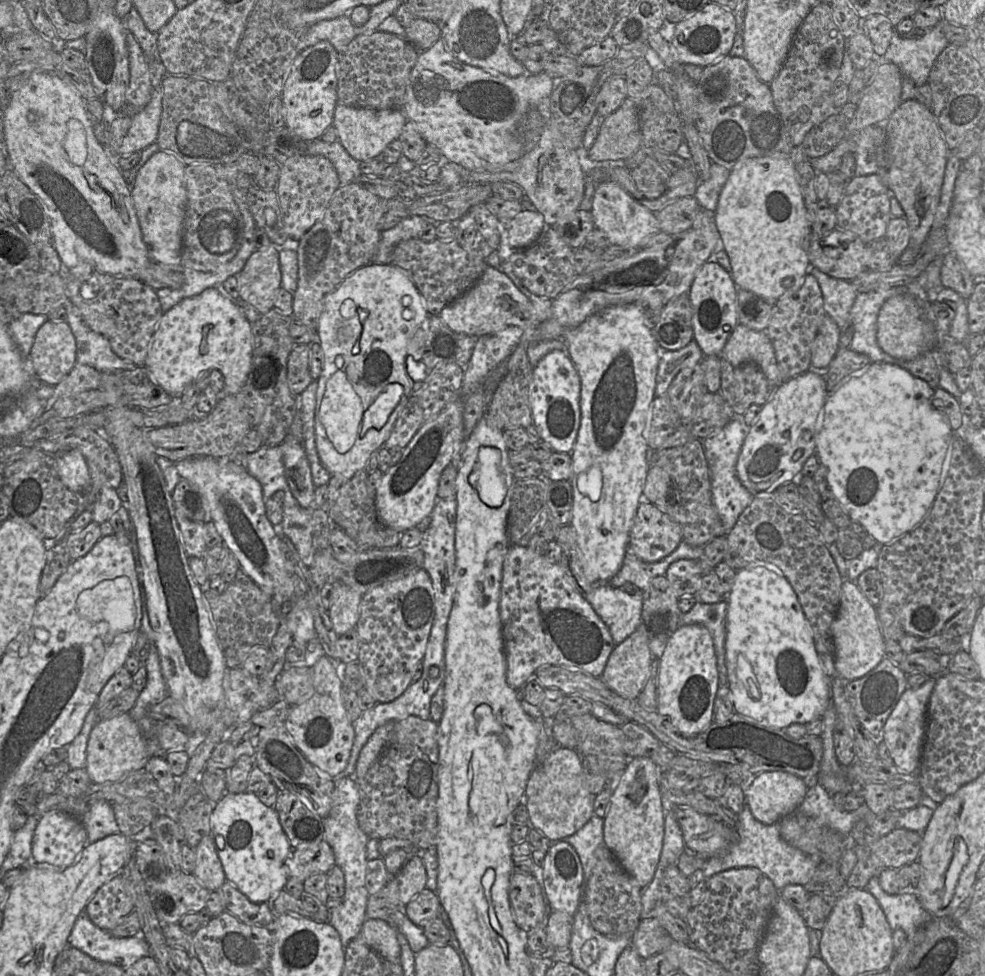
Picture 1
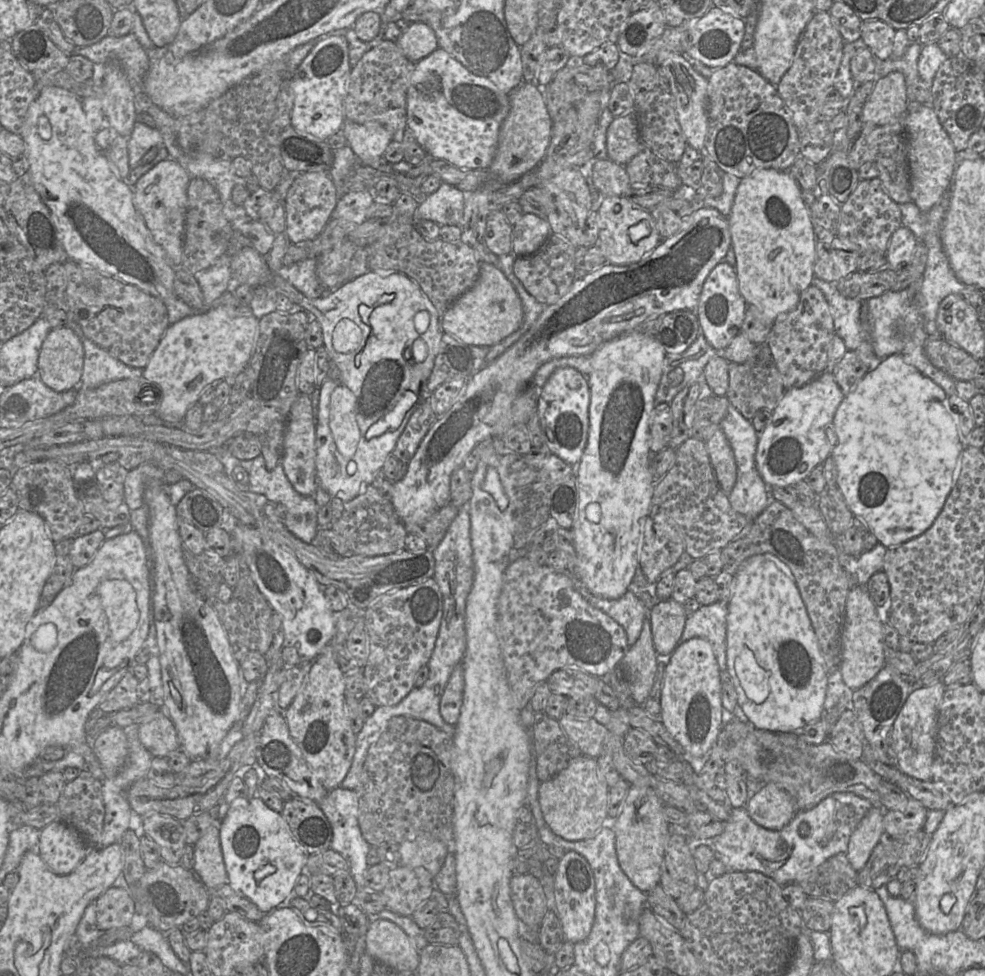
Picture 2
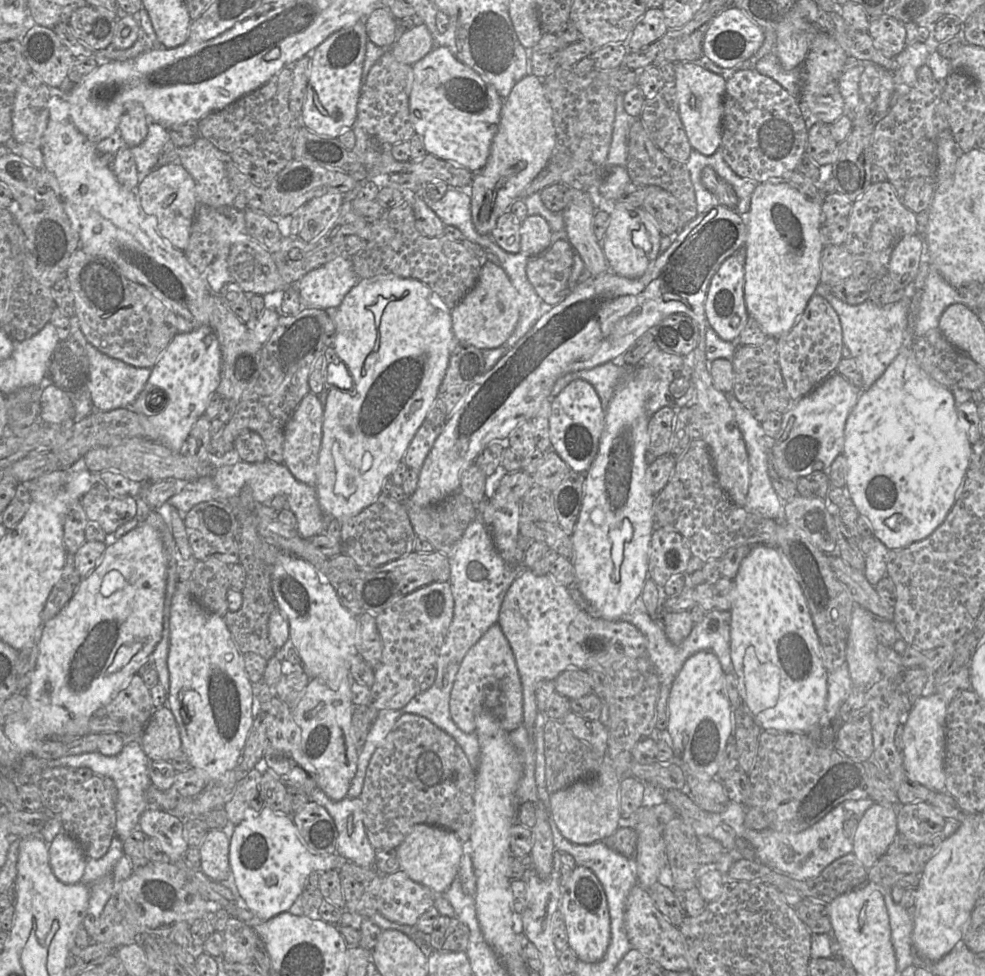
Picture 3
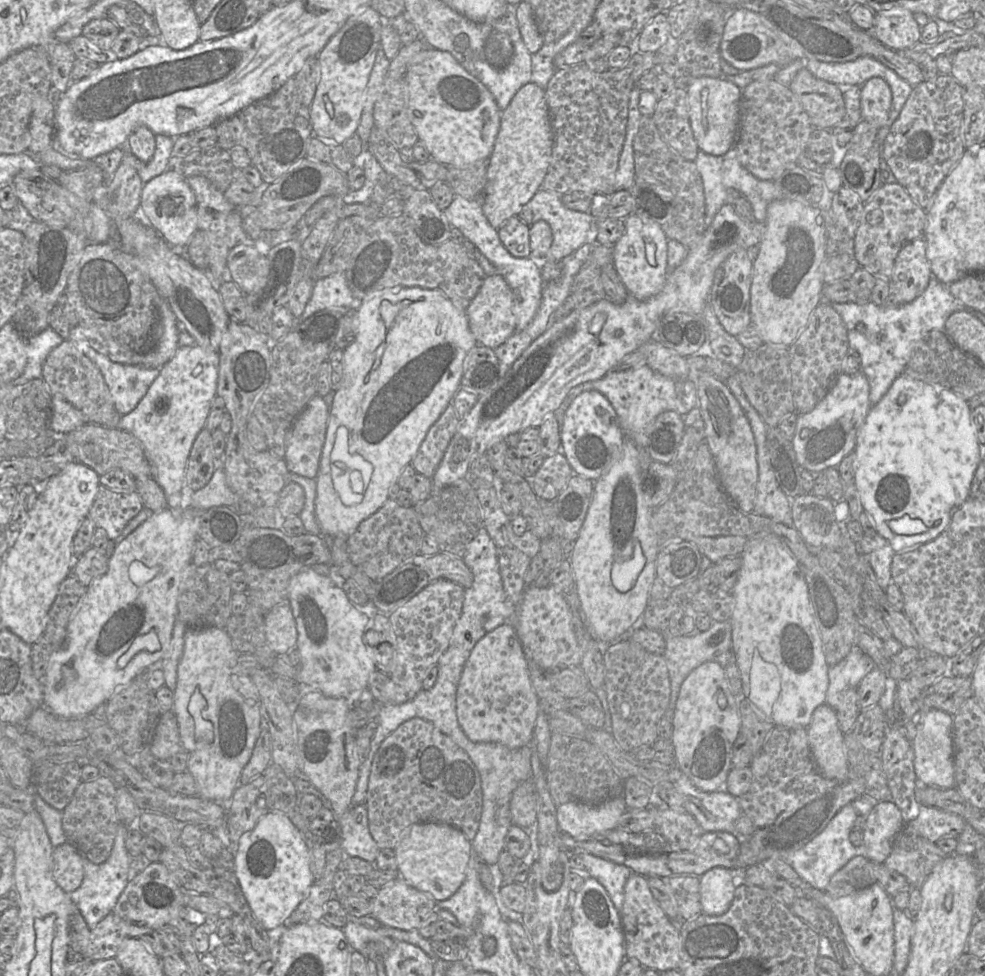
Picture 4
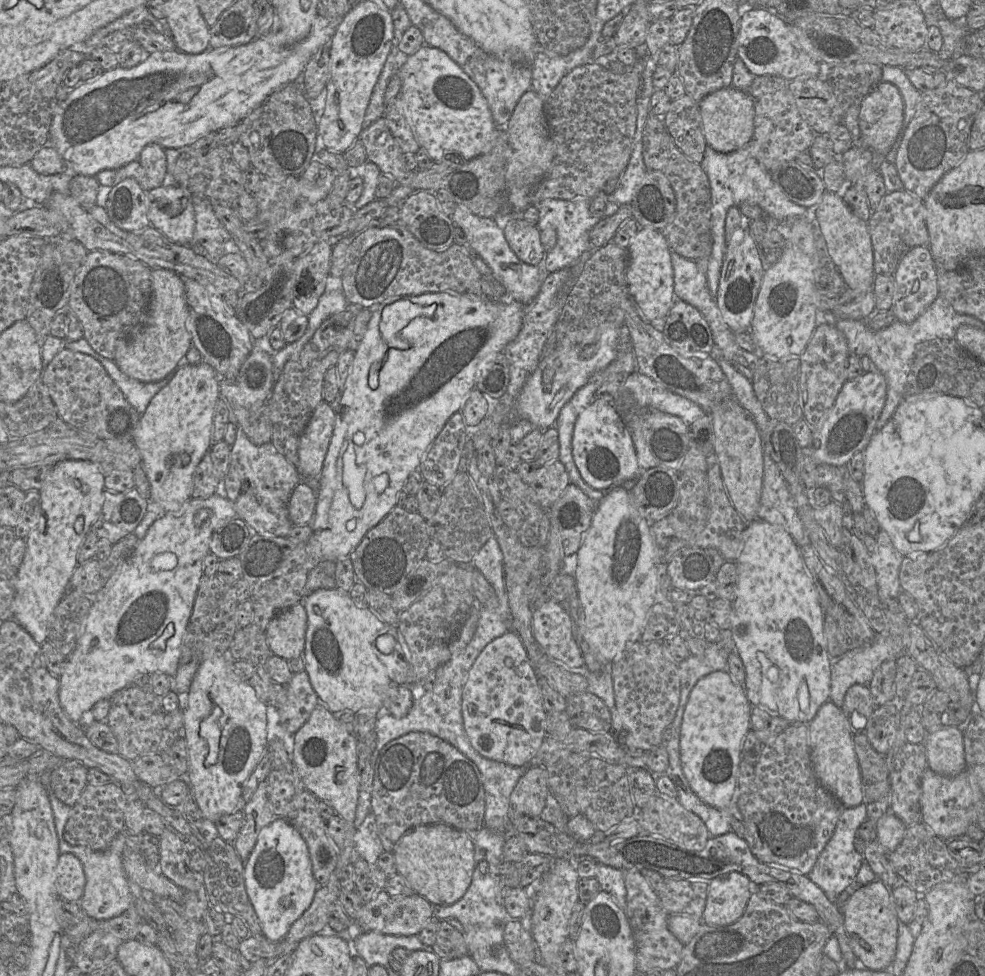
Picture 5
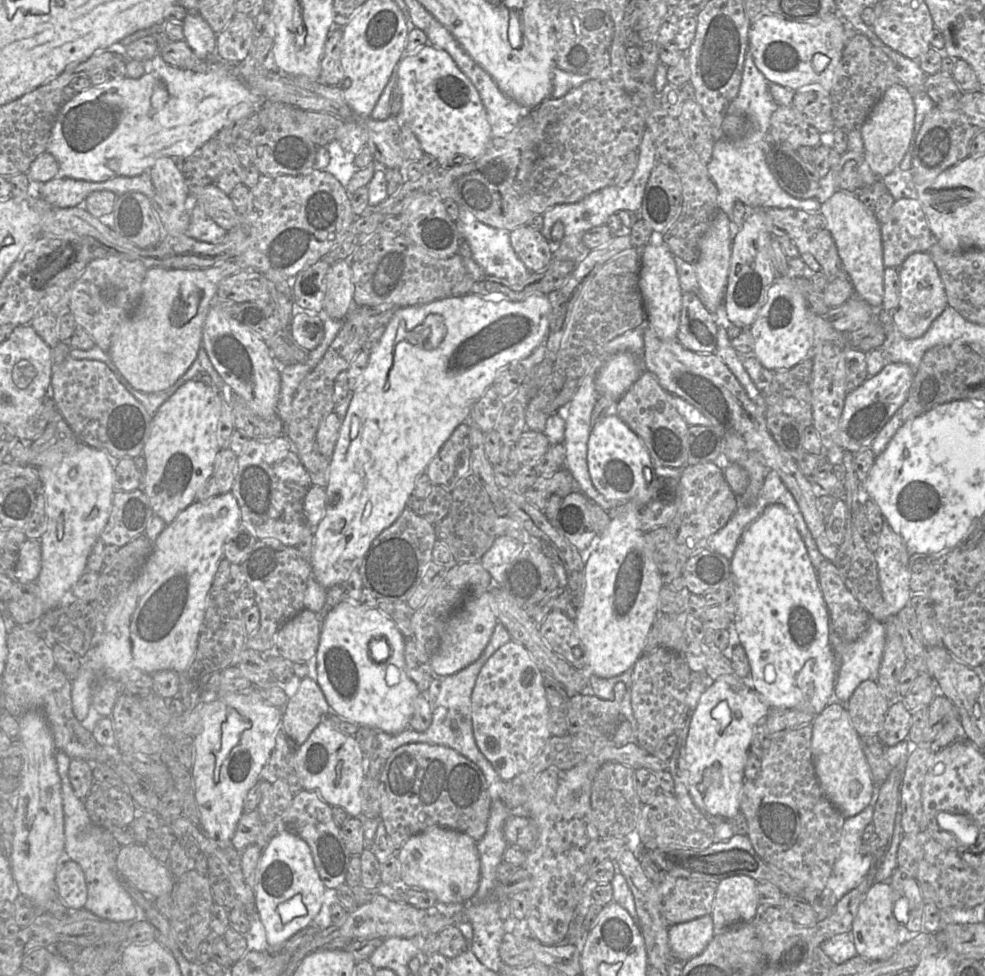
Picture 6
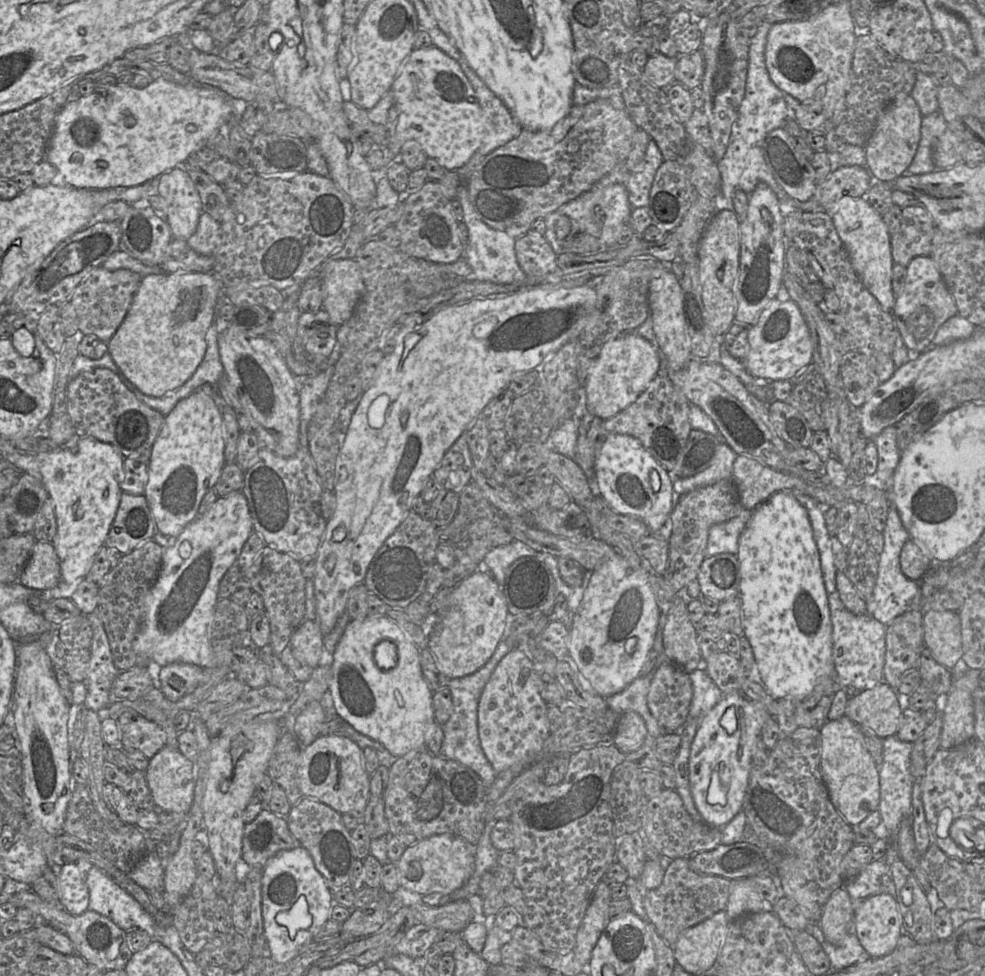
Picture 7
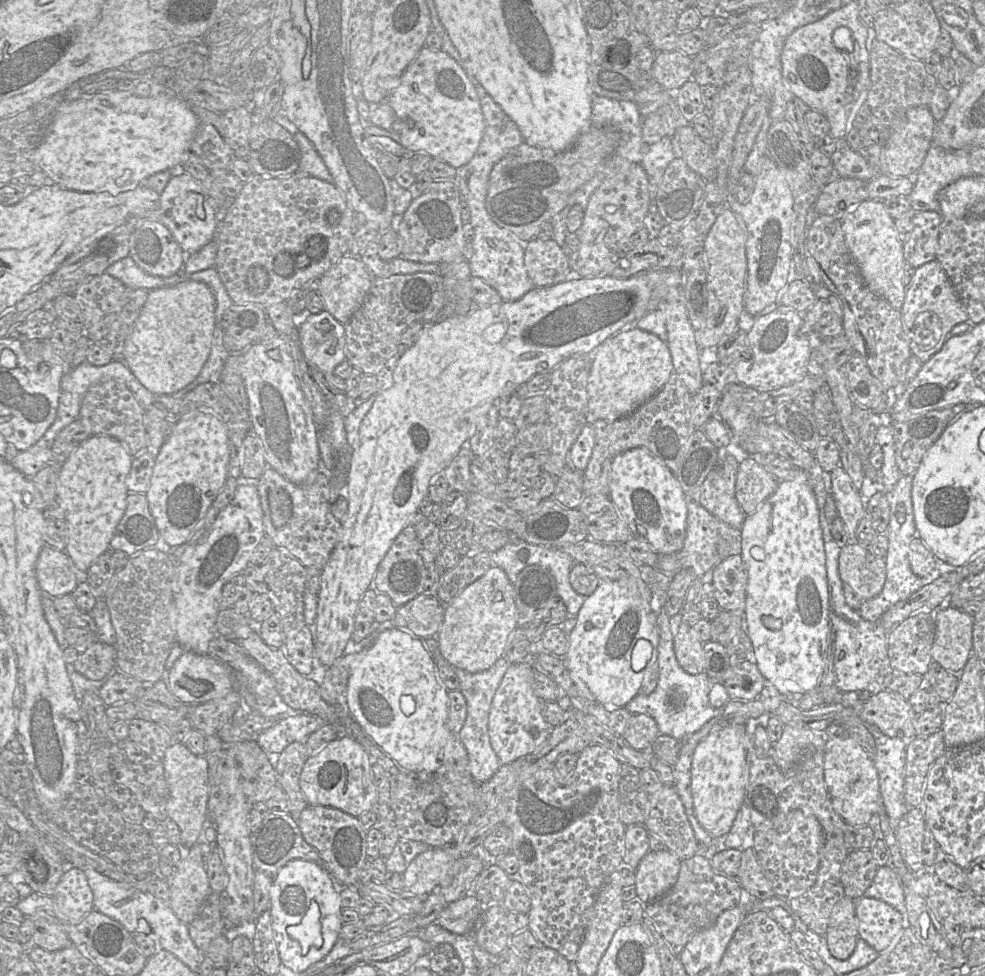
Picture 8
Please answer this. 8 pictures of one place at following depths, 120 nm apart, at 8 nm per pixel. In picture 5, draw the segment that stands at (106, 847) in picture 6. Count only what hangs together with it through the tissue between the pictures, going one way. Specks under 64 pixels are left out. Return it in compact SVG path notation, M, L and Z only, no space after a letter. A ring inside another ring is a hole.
M45 770L43 772L34 773L34 775L27 775L26 778L37 778L47 791L53 811L60 853L74 854L83 865L86 885L83 896L79 901L81 908L87 917L95 920L108 920L119 916L131 905L134 905L135 902L134 893L131 890L131 882L125 874L122 863L123 855L126 850L123 831L114 837L109 847L104 851L95 851L89 847L69 844L64 838L64 829L71 813L71 807L61 802L55 795L51 787L50 775L51 771Z

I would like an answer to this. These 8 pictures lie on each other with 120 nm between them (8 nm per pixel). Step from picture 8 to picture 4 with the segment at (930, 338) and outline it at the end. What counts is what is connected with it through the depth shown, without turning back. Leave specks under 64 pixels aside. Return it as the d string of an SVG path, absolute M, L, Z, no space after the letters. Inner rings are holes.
M921 237L908 242L899 251L889 281L894 283L902 305L920 296L932 277L926 255L926 240Z

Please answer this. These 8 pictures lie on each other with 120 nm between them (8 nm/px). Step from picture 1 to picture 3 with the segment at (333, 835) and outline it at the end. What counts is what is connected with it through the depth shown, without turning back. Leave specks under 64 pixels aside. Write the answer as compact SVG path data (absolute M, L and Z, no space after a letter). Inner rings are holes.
M320 788L309 793L309 799L323 806L338 830L336 853L363 868L374 867L375 849L366 834L363 802L360 798L330 799Z

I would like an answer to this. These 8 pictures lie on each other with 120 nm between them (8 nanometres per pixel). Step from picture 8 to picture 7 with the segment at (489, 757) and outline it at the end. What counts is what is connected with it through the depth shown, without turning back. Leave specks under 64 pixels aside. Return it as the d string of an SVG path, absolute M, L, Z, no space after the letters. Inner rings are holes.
M504 639L498 644L489 661L478 671L463 677L450 680L448 688L453 699L453 711L449 719L443 724L444 738L440 754L460 762L474 770L482 779L484 786L488 789L496 779L497 773L487 759L479 738L478 732L478 706L485 685L490 679L493 671L500 660L512 649Z

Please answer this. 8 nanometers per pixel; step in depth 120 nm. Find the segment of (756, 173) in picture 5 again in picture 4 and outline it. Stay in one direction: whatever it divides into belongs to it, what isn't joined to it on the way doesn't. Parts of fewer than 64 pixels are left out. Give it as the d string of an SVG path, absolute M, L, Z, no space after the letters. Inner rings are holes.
M734 148L721 156L713 156L699 149L694 163L701 175L704 187L705 229L712 223L721 207L726 204L728 189L736 189L745 195L753 208L755 220L761 223L766 220L768 205L772 201L783 198L783 194L774 181L760 180L741 165Z

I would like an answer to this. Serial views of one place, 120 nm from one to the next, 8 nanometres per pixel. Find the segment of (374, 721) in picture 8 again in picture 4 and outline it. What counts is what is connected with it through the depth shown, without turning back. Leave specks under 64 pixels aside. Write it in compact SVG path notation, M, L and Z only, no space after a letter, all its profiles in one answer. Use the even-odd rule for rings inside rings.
M309 567L291 578L287 602L296 622L296 648L303 665L297 674L297 683L325 695L342 698L367 689L369 676L377 670L364 638L370 627L370 618L351 603L342 587Z

